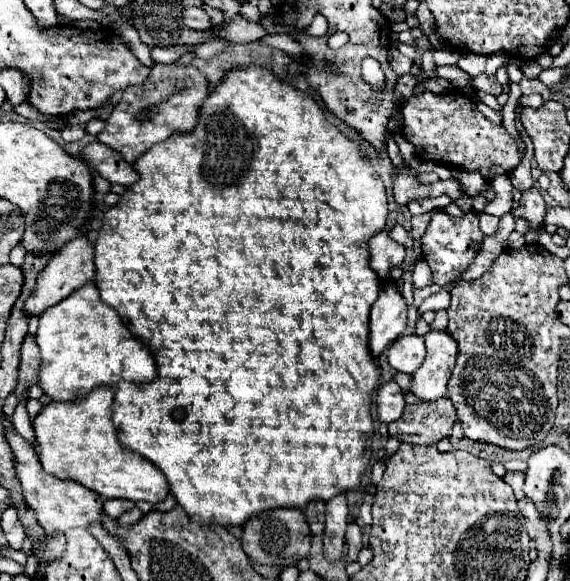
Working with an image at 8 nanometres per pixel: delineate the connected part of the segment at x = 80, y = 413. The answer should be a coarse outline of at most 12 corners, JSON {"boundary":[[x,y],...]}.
{"boundary":[[113,387],[47,403],[33,449],[47,473],[103,499],[159,503],[167,479],[119,445]]}

